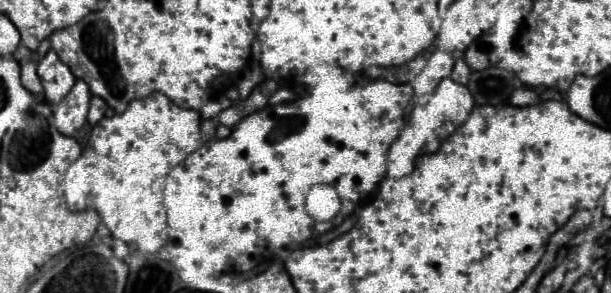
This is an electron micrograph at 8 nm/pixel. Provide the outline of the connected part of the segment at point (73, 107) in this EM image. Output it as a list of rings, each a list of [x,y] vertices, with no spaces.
[[[77,80],[73,90],[53,108],[53,126],[61,134],[71,136],[85,124],[89,112],[89,100],[91,100],[89,86],[83,80]]]

